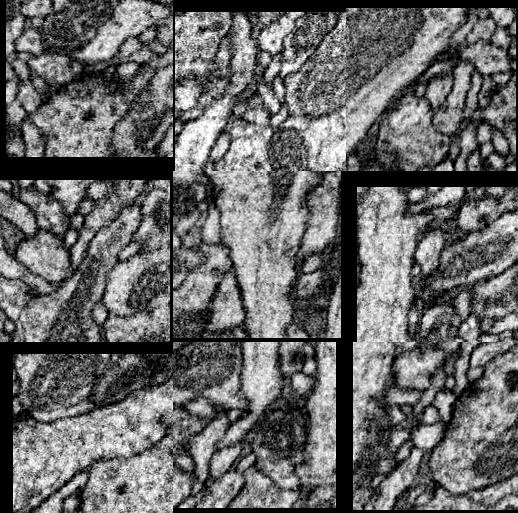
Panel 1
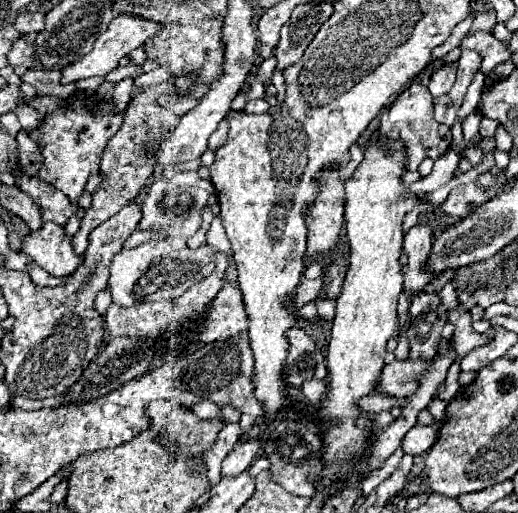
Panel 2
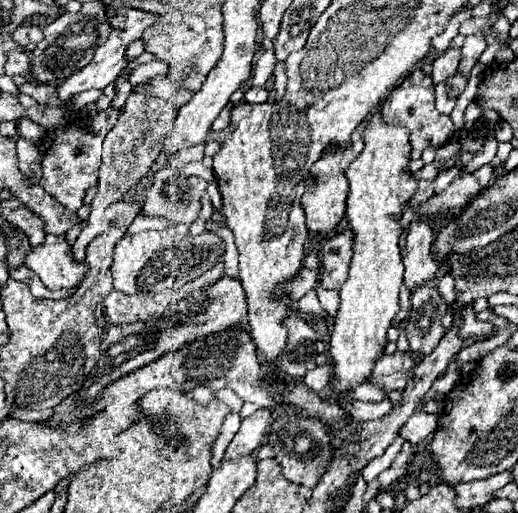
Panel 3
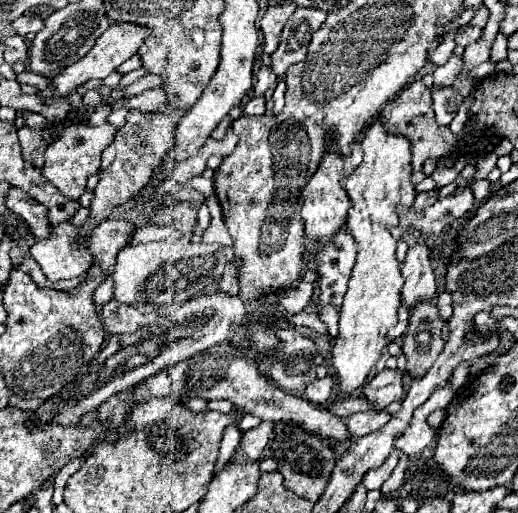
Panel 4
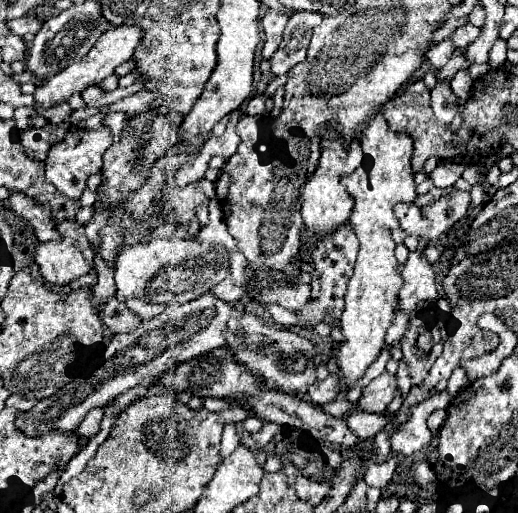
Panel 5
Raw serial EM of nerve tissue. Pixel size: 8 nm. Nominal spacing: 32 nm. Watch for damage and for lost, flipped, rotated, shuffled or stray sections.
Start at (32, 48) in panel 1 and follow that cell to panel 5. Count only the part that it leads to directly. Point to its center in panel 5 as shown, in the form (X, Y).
(14, 48)

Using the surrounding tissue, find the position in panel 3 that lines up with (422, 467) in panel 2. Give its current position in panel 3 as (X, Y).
(423, 455)

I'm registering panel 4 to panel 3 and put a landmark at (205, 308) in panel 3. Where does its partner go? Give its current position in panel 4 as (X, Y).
(204, 320)

